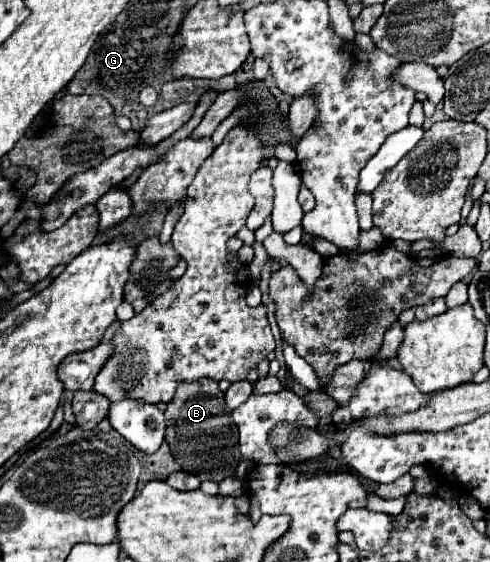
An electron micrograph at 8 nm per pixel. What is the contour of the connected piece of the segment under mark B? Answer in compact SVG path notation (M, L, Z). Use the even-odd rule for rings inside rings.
M213 378L181 382L175 390L175 398L167 404L165 418L167 418L165 440L181 470L195 474L201 480L215 482L221 482L223 478L235 474L235 468L241 460L235 422L231 418L231 410L227 410L225 394L219 390Z

